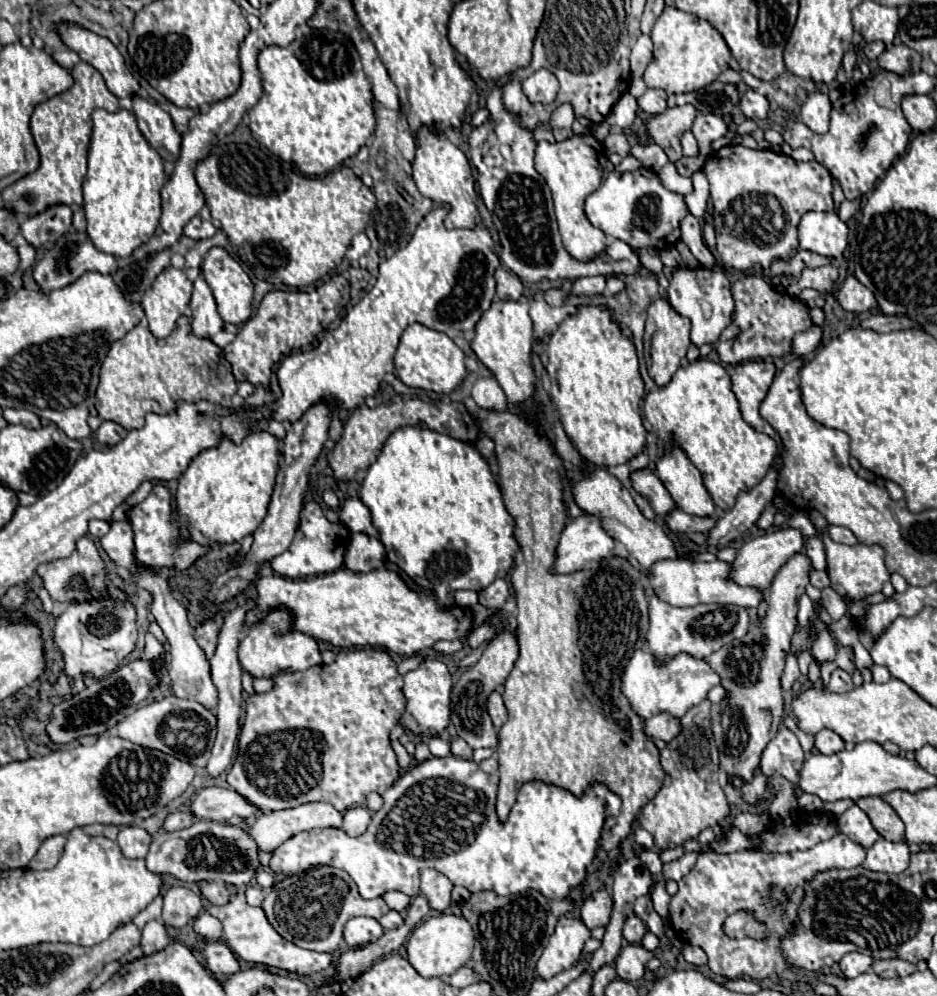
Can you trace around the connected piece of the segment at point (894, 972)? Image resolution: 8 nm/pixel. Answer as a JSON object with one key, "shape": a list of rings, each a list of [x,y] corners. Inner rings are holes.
{"shape":[[[889,958],[889,960],[875,960],[873,970],[881,978],[897,978],[897,976],[903,978],[903,976],[913,974],[917,970],[917,966],[903,958]]]}

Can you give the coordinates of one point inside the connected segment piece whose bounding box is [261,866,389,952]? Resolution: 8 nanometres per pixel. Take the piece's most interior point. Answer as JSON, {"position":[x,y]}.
{"position":[310,909]}

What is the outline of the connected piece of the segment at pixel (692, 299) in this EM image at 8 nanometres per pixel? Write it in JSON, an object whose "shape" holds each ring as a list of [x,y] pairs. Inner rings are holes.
{"shape":[[[679,268],[675,270],[669,288],[667,288],[667,298],[671,306],[687,316],[691,320],[691,342],[695,346],[703,344],[717,344],[721,332],[731,324],[731,314],[735,312],[735,304],[731,298],[731,284],[723,272],[715,272],[709,268]]]}

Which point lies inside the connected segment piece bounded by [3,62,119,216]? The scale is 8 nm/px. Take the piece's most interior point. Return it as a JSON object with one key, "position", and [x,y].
{"position":[61,126]}

